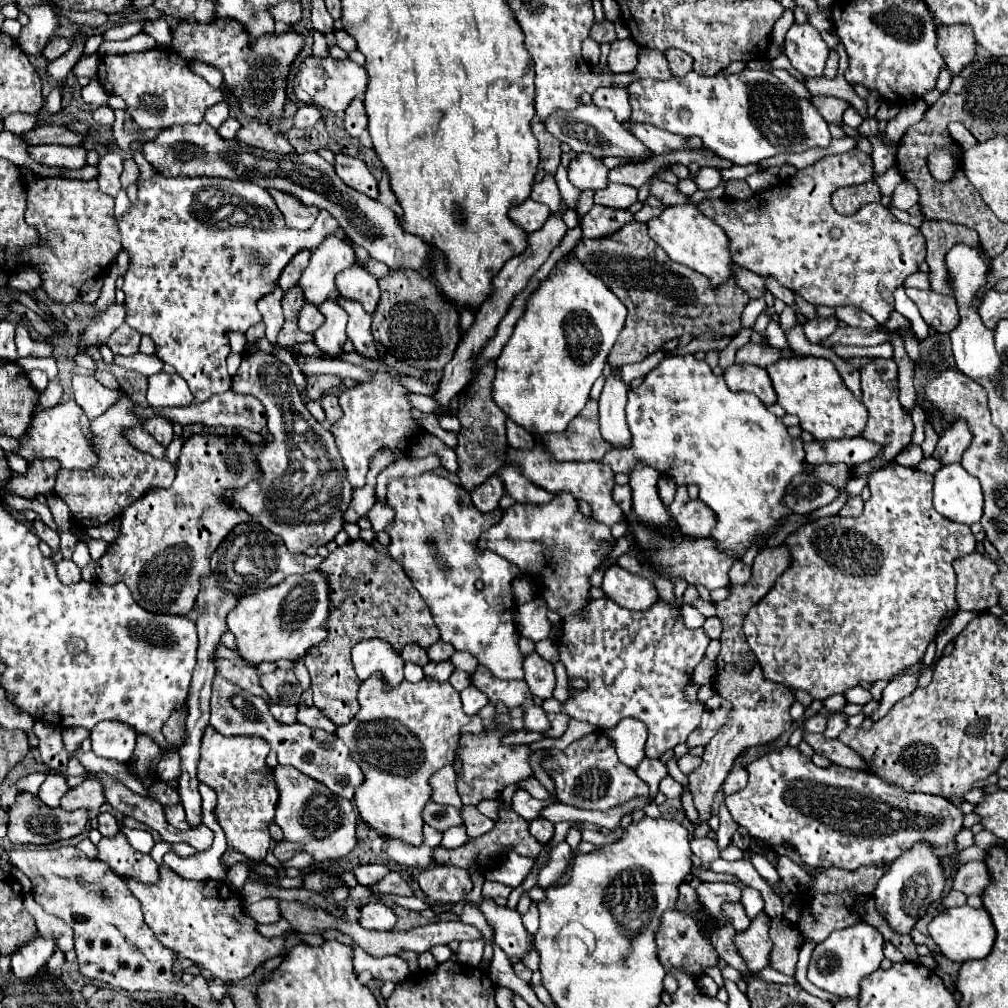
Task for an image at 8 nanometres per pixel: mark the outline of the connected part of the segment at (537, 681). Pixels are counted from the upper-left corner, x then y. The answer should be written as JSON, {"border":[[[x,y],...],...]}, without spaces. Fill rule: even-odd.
{"border":[[[533,652],[525,656],[523,670],[525,670],[525,684],[529,686],[531,694],[541,700],[551,698],[555,688],[555,672],[551,662],[543,660],[537,652]]]}

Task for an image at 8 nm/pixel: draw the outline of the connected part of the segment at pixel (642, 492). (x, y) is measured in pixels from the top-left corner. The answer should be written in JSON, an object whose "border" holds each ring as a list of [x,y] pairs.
{"border":[[[639,464],[629,476],[629,484],[633,488],[633,510],[637,518],[655,528],[661,528],[661,526],[669,526],[671,518],[667,508],[659,500],[657,480],[659,480],[659,472],[655,472],[645,464]]]}

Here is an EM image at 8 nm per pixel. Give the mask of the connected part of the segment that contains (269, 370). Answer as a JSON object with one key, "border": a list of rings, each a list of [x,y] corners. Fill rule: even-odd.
{"border":[[[255,352],[243,358],[239,372],[233,376],[233,392],[253,394],[263,402],[273,442],[265,444],[263,452],[257,454],[257,464],[263,472],[261,482],[251,482],[237,492],[227,490],[225,498],[281,536],[289,552],[303,552],[307,546],[325,546],[343,528],[343,514],[351,502],[353,488],[345,476],[333,434],[309,414],[285,370],[285,364],[273,354]],[[269,376],[277,376],[277,380],[269,380]]]}

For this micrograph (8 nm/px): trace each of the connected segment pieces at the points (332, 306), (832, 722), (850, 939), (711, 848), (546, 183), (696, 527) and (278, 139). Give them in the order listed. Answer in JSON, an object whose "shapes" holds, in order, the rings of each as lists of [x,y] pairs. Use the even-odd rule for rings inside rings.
{"shapes":[[[[325,300],[319,308],[325,314],[325,322],[313,334],[315,346],[323,352],[325,358],[335,360],[343,354],[343,344],[347,340],[345,334],[347,312],[341,306],[337,306],[333,300]]],[[[837,710],[837,712],[831,712],[829,714],[829,724],[827,724],[827,730],[825,730],[825,738],[837,738],[839,736],[839,732],[843,730],[843,728],[847,728],[847,714],[843,712],[843,710]]],[[[861,922],[861,924],[853,924],[851,928],[843,928],[843,930],[837,930],[833,932],[827,940],[823,940],[821,944],[815,946],[813,950],[813,956],[811,956],[811,962],[809,962],[809,972],[807,972],[807,978],[821,990],[827,990],[827,992],[833,992],[837,996],[857,996],[859,992],[859,982],[863,980],[863,976],[875,972],[879,968],[883,960],[883,936],[869,924]]],[[[699,838],[699,840],[693,840],[691,842],[691,850],[701,860],[699,870],[709,870],[711,862],[715,862],[719,858],[719,848],[717,848],[717,840],[715,838]]],[[[545,176],[539,184],[533,186],[531,198],[535,202],[547,204],[551,212],[561,210],[561,196],[559,196],[559,190],[557,190],[557,184],[555,184],[555,178],[553,176]]],[[[677,486],[677,494],[675,500],[669,506],[675,522],[679,524],[681,532],[685,532],[691,538],[705,538],[711,534],[711,530],[717,524],[717,516],[713,516],[711,508],[697,500],[691,500],[687,496],[687,488],[685,486]]],[[[251,120],[251,122],[243,124],[239,134],[237,134],[237,140],[245,142],[249,146],[261,148],[261,150],[271,150],[271,152],[281,152],[281,154],[295,152],[293,146],[289,144],[289,140],[283,134],[275,132],[273,126],[261,124],[257,120]]]]}

